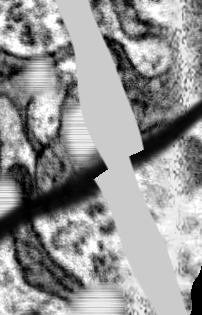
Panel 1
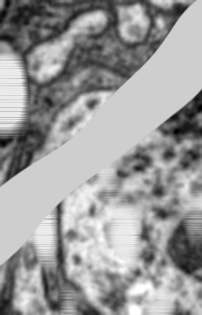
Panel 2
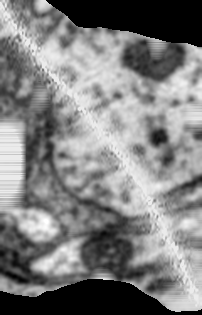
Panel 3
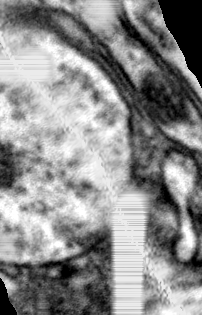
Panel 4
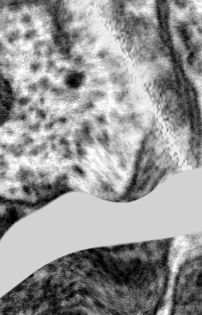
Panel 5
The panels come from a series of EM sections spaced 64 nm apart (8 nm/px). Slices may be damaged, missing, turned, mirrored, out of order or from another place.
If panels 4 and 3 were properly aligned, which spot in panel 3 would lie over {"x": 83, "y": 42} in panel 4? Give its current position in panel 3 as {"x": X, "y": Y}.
{"x": 191, "y": 194}

